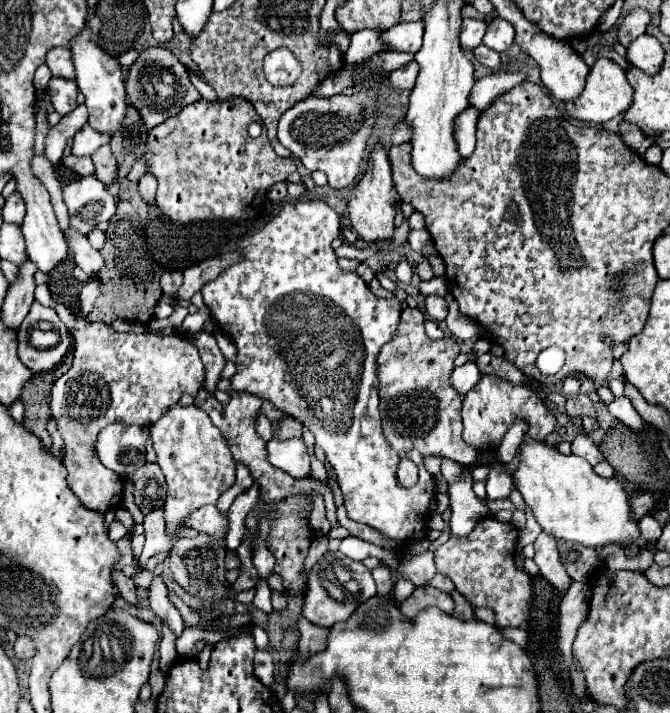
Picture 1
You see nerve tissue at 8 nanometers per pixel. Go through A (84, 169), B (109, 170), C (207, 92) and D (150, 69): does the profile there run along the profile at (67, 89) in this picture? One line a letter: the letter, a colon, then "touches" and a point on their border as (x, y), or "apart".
A: apart
B: apart
C: apart
D: apart

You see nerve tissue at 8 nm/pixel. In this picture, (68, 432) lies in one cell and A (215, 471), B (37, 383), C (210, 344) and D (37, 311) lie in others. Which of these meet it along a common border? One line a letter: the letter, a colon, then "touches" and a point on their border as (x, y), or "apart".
A: touches (164, 414)
B: touches (53, 383)
C: touches (200, 359)
D: touches (59, 318)

